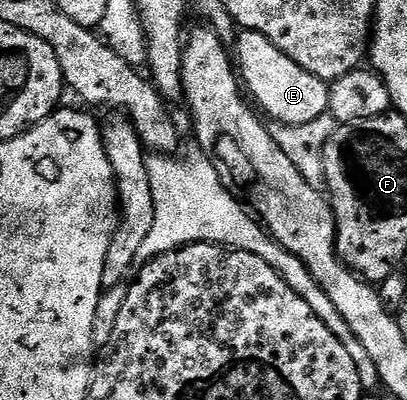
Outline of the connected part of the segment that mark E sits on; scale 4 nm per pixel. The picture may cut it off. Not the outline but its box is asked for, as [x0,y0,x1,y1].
[235,30,329,124]

